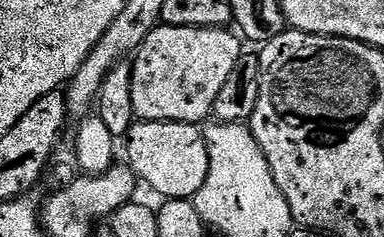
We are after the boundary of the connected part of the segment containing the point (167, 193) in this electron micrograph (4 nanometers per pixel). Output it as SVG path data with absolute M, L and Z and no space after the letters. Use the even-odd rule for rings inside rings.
M140 121L133 124L126 138L127 164L132 166L137 178L144 181L164 199L195 198L206 183L210 171L208 144L204 141L204 129L200 125L187 125L177 121Z

